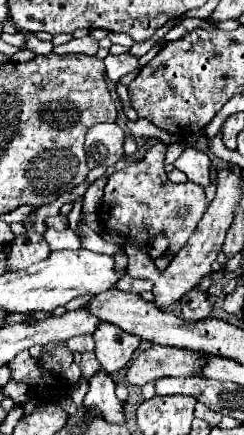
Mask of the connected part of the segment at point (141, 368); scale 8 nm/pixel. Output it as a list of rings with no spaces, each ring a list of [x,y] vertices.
[[[152,345],[142,355],[138,355],[124,377],[128,385],[146,385],[162,377],[196,377],[204,367],[204,357],[196,351],[184,351],[176,347]]]

